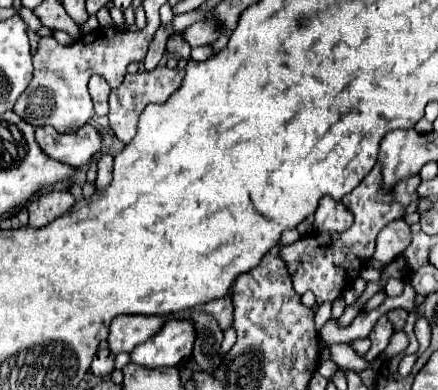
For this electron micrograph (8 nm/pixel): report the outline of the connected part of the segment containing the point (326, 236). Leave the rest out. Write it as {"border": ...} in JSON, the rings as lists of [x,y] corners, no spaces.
{"border":[[[376,164],[370,170],[370,174],[362,180],[362,184],[342,198],[344,206],[354,214],[354,222],[348,230],[334,234],[327,232],[308,234],[302,236],[298,242],[284,246],[280,250],[280,258],[286,262],[296,294],[302,296],[304,292],[310,290],[316,296],[316,304],[334,302],[338,296],[342,296],[342,290],[356,278],[354,272],[358,270],[358,266],[366,264],[372,258],[378,232],[388,222],[396,218],[404,218],[406,206],[398,204],[392,192],[386,192],[386,196],[378,196],[378,184],[382,184],[382,170]]]}

